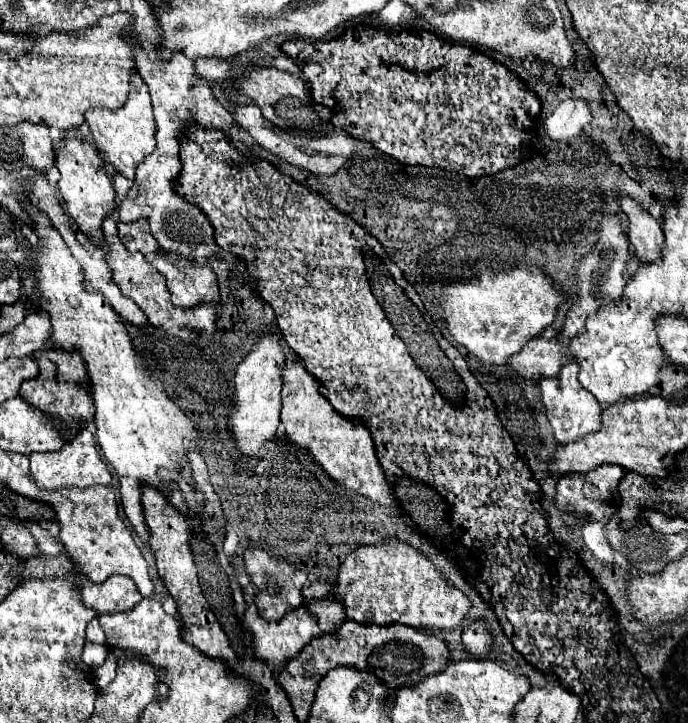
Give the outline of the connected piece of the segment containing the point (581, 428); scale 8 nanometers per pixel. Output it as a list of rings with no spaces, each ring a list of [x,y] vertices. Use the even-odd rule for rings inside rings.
[[[567,362],[567,366],[563,366],[563,370],[559,374],[557,388],[555,388],[555,379],[548,381],[542,378],[539,382],[538,387],[543,406],[545,406],[545,414],[553,428],[555,440],[559,444],[575,442],[575,440],[583,438],[585,434],[597,432],[601,428],[601,406],[599,406],[599,402],[595,402],[595,398],[591,394],[587,394],[587,390],[581,388],[577,374],[579,374],[579,366],[575,366],[573,362],[571,364]]]

